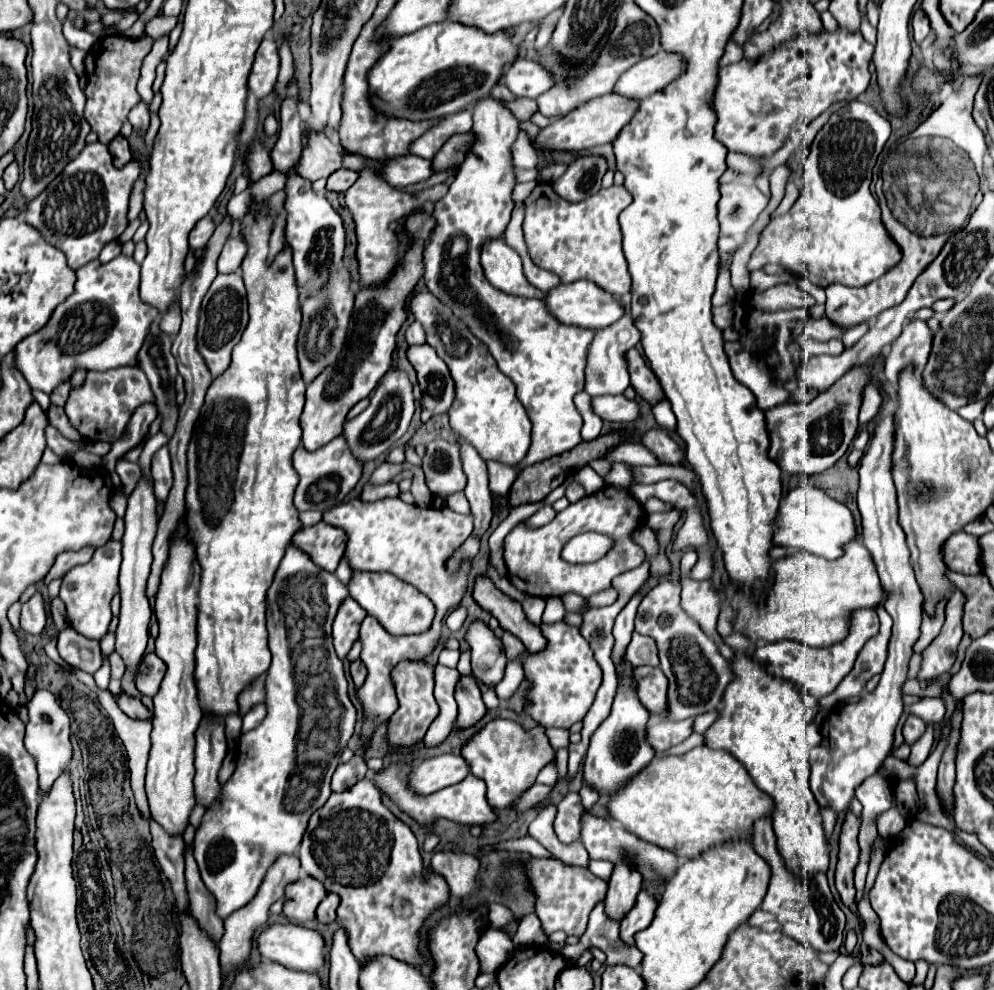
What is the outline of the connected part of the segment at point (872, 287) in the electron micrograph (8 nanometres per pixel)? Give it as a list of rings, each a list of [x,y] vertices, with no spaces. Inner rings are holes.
[[[883,208],[883,224],[887,228],[887,232],[891,234],[893,240],[897,240],[899,248],[901,248],[901,260],[883,276],[879,276],[877,280],[873,280],[871,284],[859,286],[859,288],[851,288],[845,284],[831,284],[825,288],[827,292],[827,302],[825,302],[825,314],[831,320],[831,324],[847,330],[851,326],[857,326],[861,322],[873,320],[879,312],[901,304],[903,298],[907,296],[909,288],[913,286],[915,278],[935,260],[935,256],[941,252],[941,248],[945,246],[945,242],[951,238],[951,234],[937,234],[937,236],[919,236],[915,232],[911,232],[909,228],[905,228],[899,220],[895,220],[891,208]]]

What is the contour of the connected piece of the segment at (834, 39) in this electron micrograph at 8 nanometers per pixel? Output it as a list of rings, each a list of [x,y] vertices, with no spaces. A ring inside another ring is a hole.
[[[839,26],[839,30],[837,30],[837,32],[823,32],[821,36],[803,34],[803,36],[799,36],[797,40],[791,40],[791,42],[781,44],[779,48],[775,48],[775,50],[773,50],[773,52],[769,52],[767,56],[759,58],[757,62],[747,62],[747,60],[743,58],[743,60],[741,60],[741,62],[737,62],[737,64],[729,64],[729,66],[721,68],[721,70],[717,72],[717,90],[713,92],[713,110],[715,110],[715,114],[717,114],[715,138],[717,138],[723,146],[727,146],[729,150],[735,150],[735,152],[745,152],[745,154],[749,154],[749,156],[771,156],[771,154],[775,154],[775,152],[783,146],[783,142],[785,142],[785,138],[787,138],[787,134],[789,134],[791,130],[805,128],[811,120],[815,120],[821,112],[825,112],[825,110],[827,110],[833,102],[841,102],[841,100],[855,100],[861,92],[865,92],[865,90],[867,90],[869,80],[871,80],[871,74],[869,74],[869,70],[867,70],[871,56],[873,56],[873,46],[871,46],[871,44],[867,44],[867,42],[863,40],[863,36],[861,36],[861,34],[851,34],[851,32],[847,32],[847,30],[843,30],[843,28]]]

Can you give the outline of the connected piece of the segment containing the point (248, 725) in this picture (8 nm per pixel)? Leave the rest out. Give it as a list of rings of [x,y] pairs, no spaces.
[[[255,704],[245,716],[243,716],[243,732],[249,732],[261,724],[265,718],[265,704]]]

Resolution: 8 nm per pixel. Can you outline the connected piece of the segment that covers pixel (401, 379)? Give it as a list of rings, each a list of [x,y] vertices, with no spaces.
[[[391,370],[381,380],[381,384],[375,388],[375,392],[371,394],[371,404],[359,416],[345,422],[343,438],[345,438],[351,454],[361,464],[385,456],[393,448],[393,444],[407,432],[409,422],[411,422],[413,412],[415,412],[413,402],[415,402],[413,400],[413,388],[411,388],[411,382],[407,380],[405,372]]]

